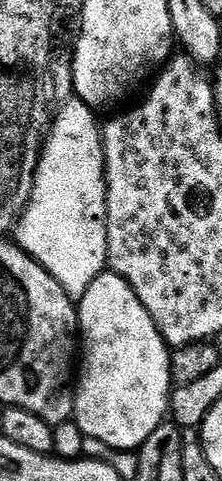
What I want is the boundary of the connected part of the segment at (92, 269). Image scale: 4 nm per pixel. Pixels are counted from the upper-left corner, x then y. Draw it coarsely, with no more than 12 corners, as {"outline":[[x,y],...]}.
{"outline":[[57,107],[16,241],[77,300],[108,266],[95,111]]}

